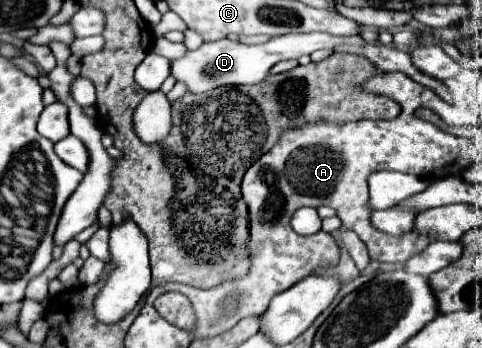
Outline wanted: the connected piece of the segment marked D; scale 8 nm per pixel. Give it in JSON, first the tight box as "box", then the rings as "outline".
{"box":[170,32,368,94],"outline":[[[310,32],[310,34],[286,34],[268,40],[266,44],[260,46],[246,46],[236,40],[216,40],[216,42],[204,42],[196,50],[188,50],[182,58],[176,58],[170,62],[170,74],[174,76],[176,82],[186,84],[186,90],[192,94],[202,94],[210,92],[218,86],[240,86],[240,84],[258,84],[262,82],[270,68],[288,58],[300,58],[302,54],[312,54],[314,50],[330,48],[334,50],[336,46],[350,44],[350,46],[366,46],[368,42],[362,40],[362,36],[332,36],[328,32]]]}

